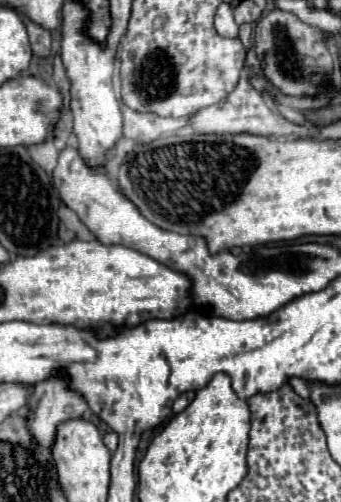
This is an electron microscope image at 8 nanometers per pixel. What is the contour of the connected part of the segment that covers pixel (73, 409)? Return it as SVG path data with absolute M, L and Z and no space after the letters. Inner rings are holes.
M63 375L51 377L51 379L35 385L31 399L27 403L27 409L29 409L29 413L27 413L29 433L33 435L33 439L37 439L37 443L41 443L41 447L47 447L47 449L53 447L53 439L57 435L59 423L69 421L69 419L83 419L83 417L89 417L89 413L91 413L87 403L83 401L83 397L77 391L69 389L69 383Z

